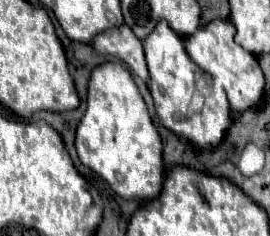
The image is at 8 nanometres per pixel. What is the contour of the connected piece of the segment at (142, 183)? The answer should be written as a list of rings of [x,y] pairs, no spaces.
[[[102,63],[92,69],[88,109],[76,127],[76,151],[80,161],[100,175],[116,195],[140,201],[160,195],[164,181],[162,141],[136,83],[120,63]]]

